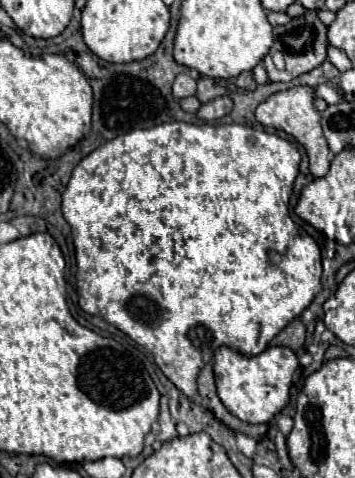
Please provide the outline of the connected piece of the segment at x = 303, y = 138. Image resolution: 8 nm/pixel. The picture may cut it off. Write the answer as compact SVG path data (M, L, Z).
M304 85L304 87L292 87L292 89L286 89L286 91L274 93L264 103L258 105L256 119L264 127L274 127L274 129L280 129L280 131L286 131L288 135L292 135L306 149L308 159L310 159L310 171L312 171L312 175L314 177L324 177L328 173L332 153L330 153L328 143L326 143L326 139L322 135L320 113L314 109L312 99L314 99L312 87L308 87L308 85Z

